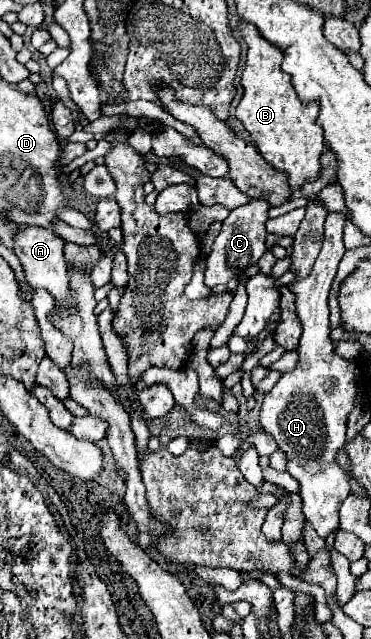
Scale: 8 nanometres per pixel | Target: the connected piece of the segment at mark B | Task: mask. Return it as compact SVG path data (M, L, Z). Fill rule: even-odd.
M240 23L240 31L244 41L248 43L248 55L246 69L242 73L244 97L236 107L236 119L250 133L264 161L276 171L284 171L288 175L290 191L302 189L304 183L320 179L322 167L320 155L324 151L324 131L320 131L320 125L316 123L316 103L300 103L290 75L280 71L282 55L278 47L272 47L270 43L266 43L266 39L260 39L260 33L256 33L250 23Z

